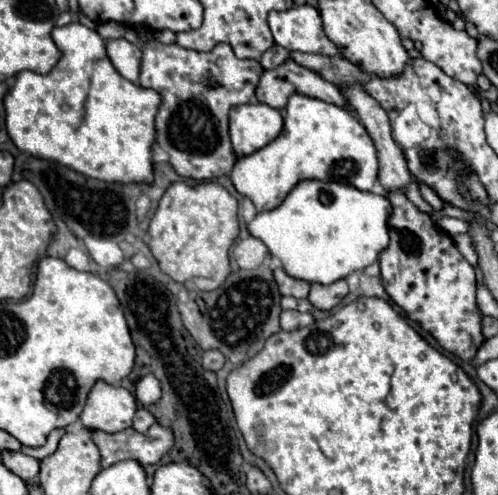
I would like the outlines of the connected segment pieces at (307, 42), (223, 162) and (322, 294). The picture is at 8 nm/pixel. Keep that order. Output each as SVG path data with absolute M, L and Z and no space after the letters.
M302 4L284 12L272 12L268 24L276 44L286 50L314 52L324 56L338 56L340 50L326 38L322 30L320 12L314 6Z
M150 40L142 48L142 70L140 70L140 86L152 88L162 96L162 106L156 116L156 132L158 146L168 152L170 164L184 178L194 180L214 180L218 176L230 174L236 156L232 152L228 140L228 112L236 104L250 104L256 92L256 84L264 74L264 68L258 60L240 60L234 56L228 44L216 44L212 52L196 54L194 50L182 48L178 44L160 44L158 40Z
M336 280L330 286L322 286L322 284L312 284L308 300L312 302L314 308L318 310L332 310L336 308L342 298L348 294L348 284L346 280Z

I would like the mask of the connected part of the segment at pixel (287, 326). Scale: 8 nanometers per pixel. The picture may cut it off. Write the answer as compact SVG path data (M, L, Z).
M286 310L280 314L280 328L282 330L296 330L300 328L300 322L298 322L298 314L296 310Z

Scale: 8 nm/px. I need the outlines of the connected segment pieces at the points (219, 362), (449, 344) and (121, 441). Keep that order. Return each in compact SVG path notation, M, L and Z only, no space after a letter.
M206 350L202 356L202 368L210 372L218 372L224 366L224 356L218 350Z
M388 192L386 198L392 204L392 216L388 222L390 246L380 254L384 290L412 320L420 322L444 350L462 360L472 360L482 344L482 314L476 306L474 268L458 252L450 234L440 230L428 214L420 212L404 192Z
M158 422L148 432L136 432L134 428L114 434L94 430L92 436L102 454L102 468L132 458L142 466L158 464L174 448L176 442L172 428L164 428Z

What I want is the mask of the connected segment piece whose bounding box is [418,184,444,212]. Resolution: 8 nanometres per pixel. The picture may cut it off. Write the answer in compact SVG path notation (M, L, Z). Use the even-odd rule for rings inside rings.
M418 184L418 186L420 186L420 192L422 192L422 198L434 208L434 212L440 212L444 208L444 202L438 198L438 194L432 188L428 188L426 184Z

